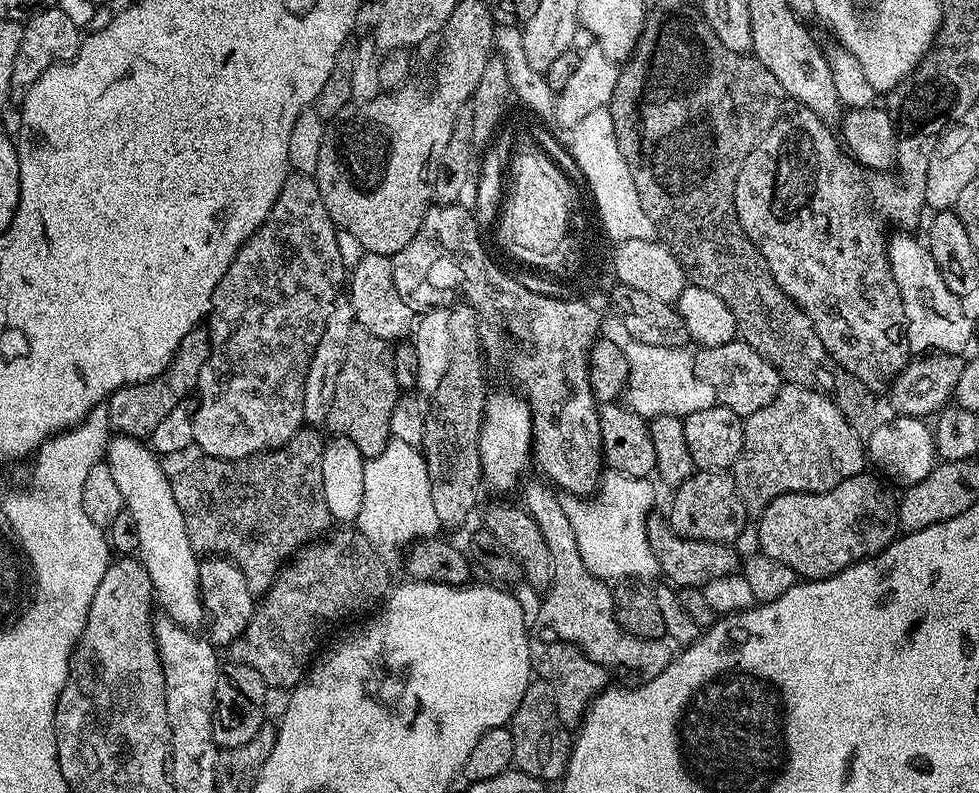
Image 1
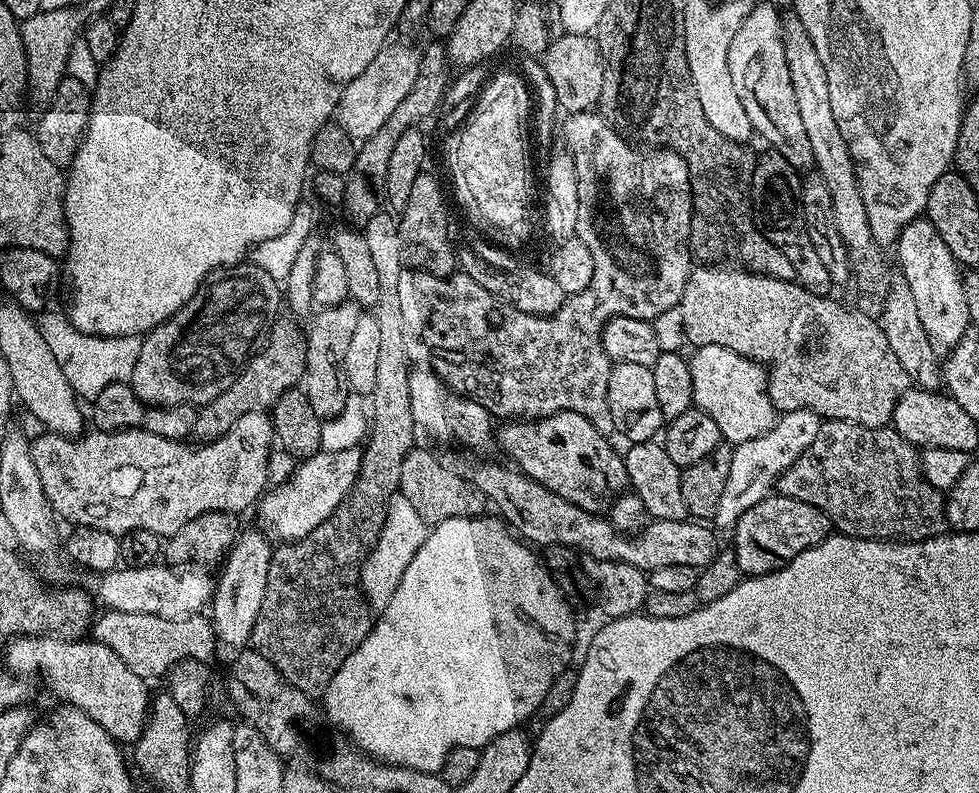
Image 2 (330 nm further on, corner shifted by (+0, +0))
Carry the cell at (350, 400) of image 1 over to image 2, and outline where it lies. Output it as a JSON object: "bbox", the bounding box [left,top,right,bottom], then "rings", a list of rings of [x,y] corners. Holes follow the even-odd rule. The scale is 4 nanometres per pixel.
{"bbox":[302,298,361,418],"rings":[[[349,298],[333,308],[319,309],[311,317],[312,325],[306,328],[306,366],[302,390],[316,416],[331,418],[344,411],[346,388],[342,383],[342,365],[346,350],[350,350],[350,338],[354,338],[354,330],[358,327],[358,318],[361,315],[361,305]]]}

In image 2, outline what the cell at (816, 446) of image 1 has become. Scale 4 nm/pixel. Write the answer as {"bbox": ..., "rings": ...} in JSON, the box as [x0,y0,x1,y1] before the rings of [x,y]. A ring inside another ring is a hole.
{"bbox":[778,420,948,542],"rings":[[[824,420],[818,430],[818,438],[814,438],[814,442],[810,442],[808,449],[781,474],[778,481],[778,492],[779,495],[789,496],[798,502],[806,502],[810,506],[822,510],[822,514],[826,514],[826,518],[830,518],[833,529],[835,529],[839,535],[853,536],[859,540],[891,540],[893,542],[935,540],[945,531],[948,522],[946,510],[944,509],[945,493],[941,491],[941,489],[932,486],[930,482],[926,482],[926,478],[920,469],[920,452],[917,451],[913,444],[906,442],[906,438],[899,436],[896,433],[896,429],[891,426],[867,428],[861,424],[846,422],[845,420]]]}

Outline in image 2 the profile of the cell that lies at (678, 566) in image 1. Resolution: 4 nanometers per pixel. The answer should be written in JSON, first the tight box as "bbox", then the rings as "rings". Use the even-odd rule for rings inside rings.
{"bbox":[498,412,629,513],"rings":[[[556,412],[552,416],[541,416],[538,420],[513,419],[504,429],[499,429],[498,444],[504,447],[504,452],[509,456],[511,463],[519,468],[524,475],[529,476],[534,482],[546,486],[546,490],[554,490],[566,502],[574,502],[587,512],[599,513],[600,495],[603,492],[619,494],[629,487],[624,457],[612,449],[612,440],[603,436],[589,420],[582,418],[582,414],[573,412]]]}

